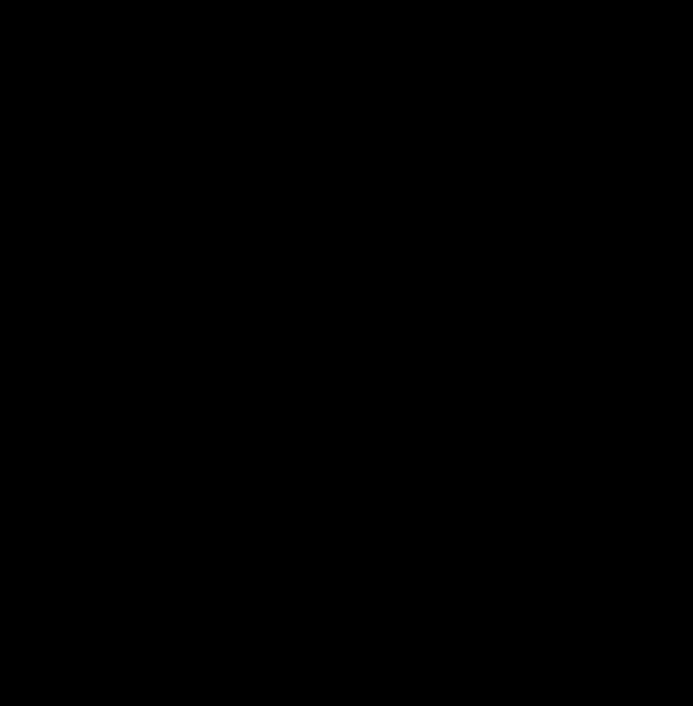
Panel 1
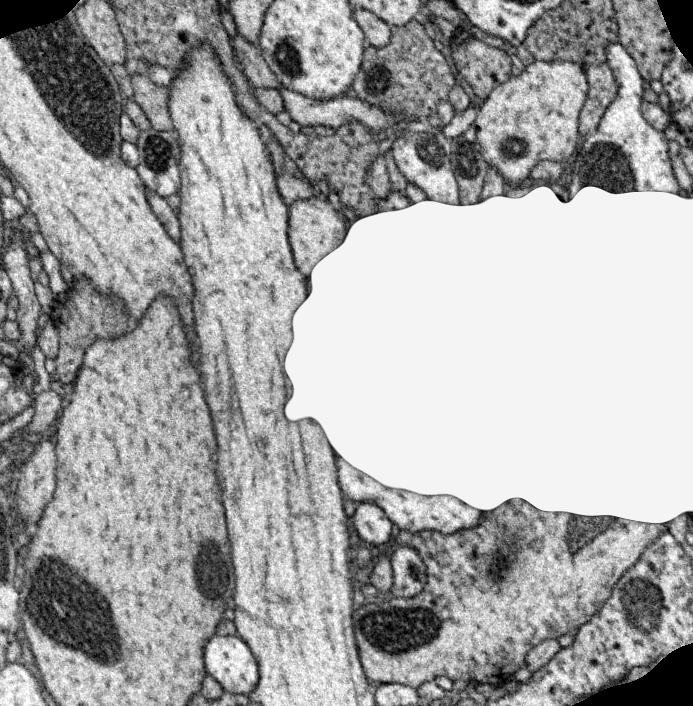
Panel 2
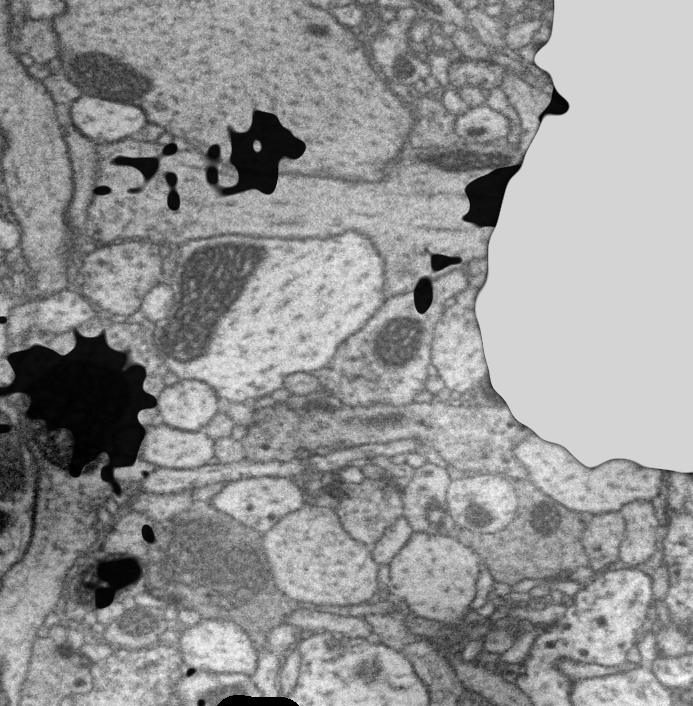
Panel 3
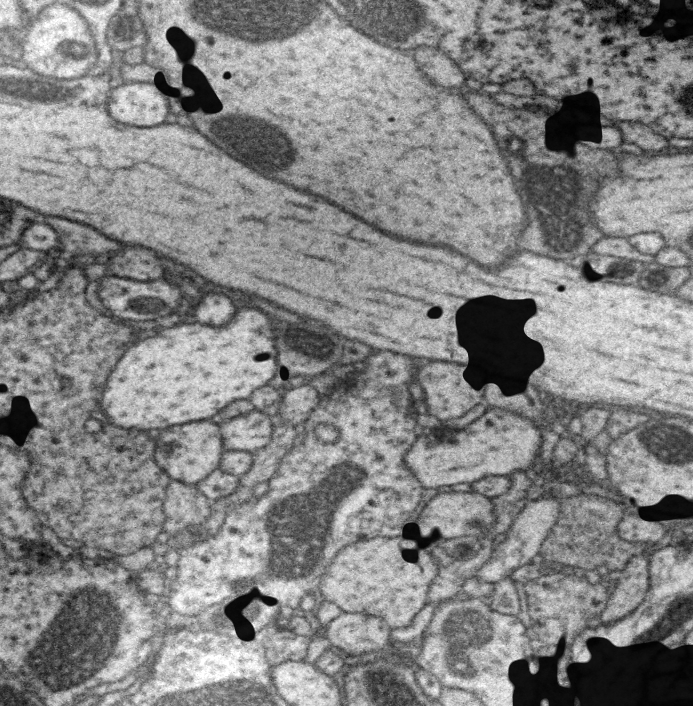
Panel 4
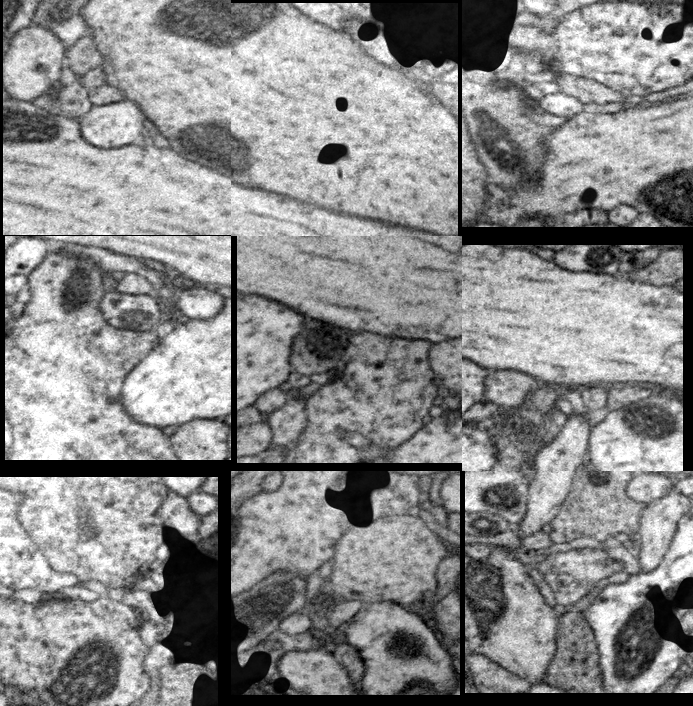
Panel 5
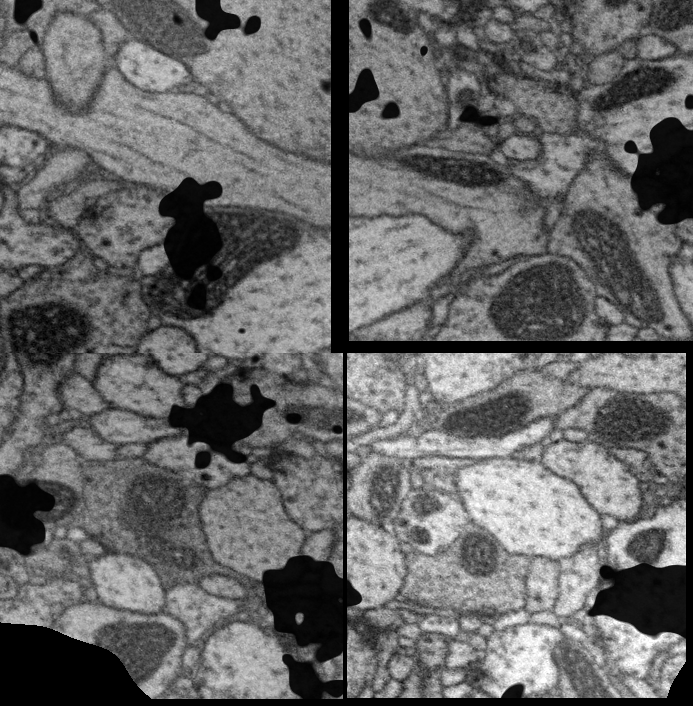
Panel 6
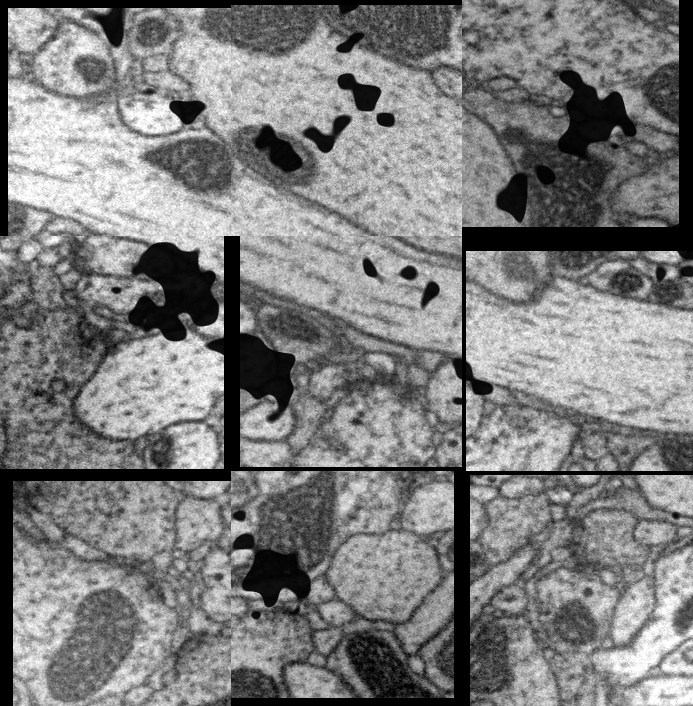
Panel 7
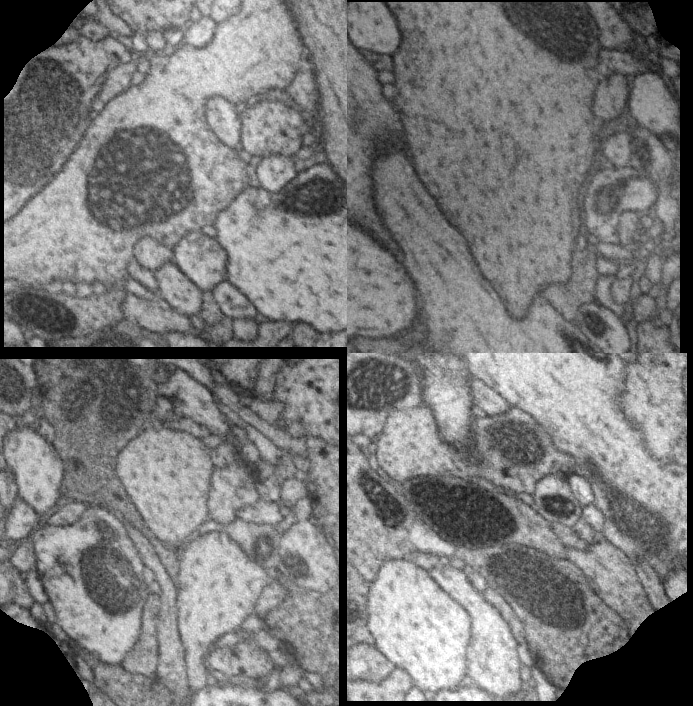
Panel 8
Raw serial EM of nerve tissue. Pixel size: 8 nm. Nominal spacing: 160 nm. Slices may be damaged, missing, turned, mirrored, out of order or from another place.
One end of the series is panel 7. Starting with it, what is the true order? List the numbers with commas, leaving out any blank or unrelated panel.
7, 4, 5, 2, 8, 3, 6

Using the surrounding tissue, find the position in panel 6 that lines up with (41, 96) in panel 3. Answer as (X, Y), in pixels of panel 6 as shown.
(101, 27)

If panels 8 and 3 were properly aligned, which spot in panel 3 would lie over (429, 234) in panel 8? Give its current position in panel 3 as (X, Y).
(315, 203)

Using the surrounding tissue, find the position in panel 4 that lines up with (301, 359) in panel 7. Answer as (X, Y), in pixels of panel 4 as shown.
(292, 363)

